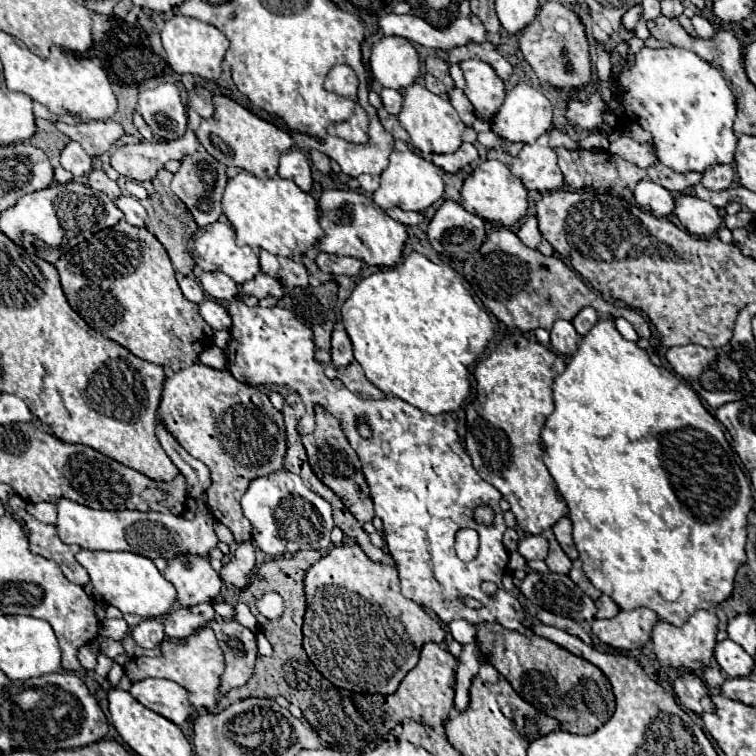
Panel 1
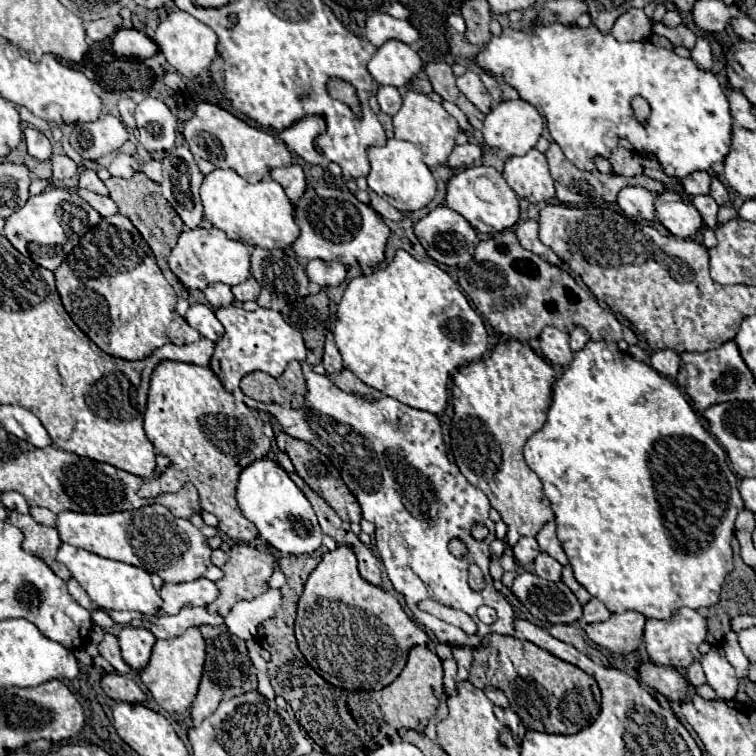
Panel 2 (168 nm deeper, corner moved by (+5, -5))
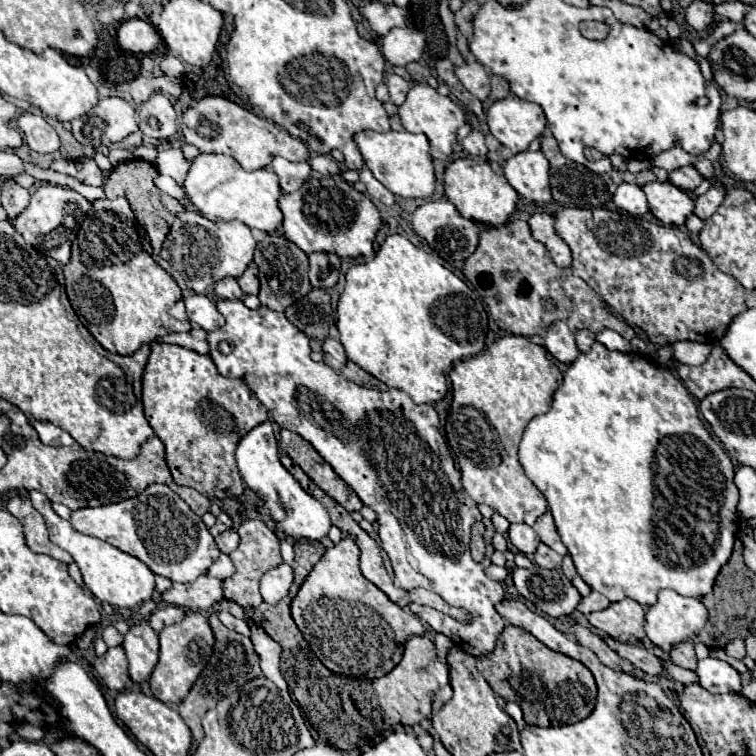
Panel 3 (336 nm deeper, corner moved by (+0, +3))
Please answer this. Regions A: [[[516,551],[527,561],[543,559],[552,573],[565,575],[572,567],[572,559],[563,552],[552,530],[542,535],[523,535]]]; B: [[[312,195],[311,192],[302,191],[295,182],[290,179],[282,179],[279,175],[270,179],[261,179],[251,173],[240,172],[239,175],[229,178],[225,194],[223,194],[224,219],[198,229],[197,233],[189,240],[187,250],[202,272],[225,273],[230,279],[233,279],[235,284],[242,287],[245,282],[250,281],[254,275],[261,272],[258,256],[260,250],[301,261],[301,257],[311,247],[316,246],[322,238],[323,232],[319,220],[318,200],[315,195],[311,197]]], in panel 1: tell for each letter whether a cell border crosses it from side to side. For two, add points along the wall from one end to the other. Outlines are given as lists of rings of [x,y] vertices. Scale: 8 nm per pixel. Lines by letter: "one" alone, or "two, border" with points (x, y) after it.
A: two, border (542, 535), (548, 543), (548, 553), (544, 560)
B: two, border (224, 219), (233, 228), (235, 240), (240, 245), (248, 244), (258, 251)

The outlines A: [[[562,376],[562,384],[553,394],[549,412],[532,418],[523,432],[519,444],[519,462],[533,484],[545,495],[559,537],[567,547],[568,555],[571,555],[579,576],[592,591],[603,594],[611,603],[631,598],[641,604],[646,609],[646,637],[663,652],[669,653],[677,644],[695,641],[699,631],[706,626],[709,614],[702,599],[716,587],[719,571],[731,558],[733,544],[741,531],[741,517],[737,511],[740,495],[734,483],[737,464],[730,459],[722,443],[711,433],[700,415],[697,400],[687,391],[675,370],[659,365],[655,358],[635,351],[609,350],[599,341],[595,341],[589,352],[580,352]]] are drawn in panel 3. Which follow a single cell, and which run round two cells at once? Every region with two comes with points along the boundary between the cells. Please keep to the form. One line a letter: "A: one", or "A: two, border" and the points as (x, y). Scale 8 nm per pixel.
A: two, border (701, 599), (664, 588), (658, 593), (656, 601), (645, 608)

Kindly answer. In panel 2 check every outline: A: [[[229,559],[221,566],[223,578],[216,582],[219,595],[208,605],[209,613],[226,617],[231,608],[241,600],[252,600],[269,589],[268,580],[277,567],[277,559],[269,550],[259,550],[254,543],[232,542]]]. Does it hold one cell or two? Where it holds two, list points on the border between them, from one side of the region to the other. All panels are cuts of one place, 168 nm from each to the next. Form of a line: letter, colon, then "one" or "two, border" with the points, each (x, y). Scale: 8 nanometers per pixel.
A: one

